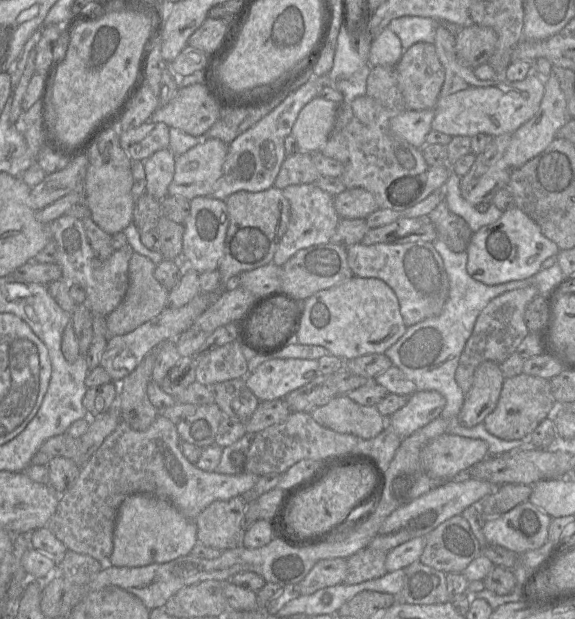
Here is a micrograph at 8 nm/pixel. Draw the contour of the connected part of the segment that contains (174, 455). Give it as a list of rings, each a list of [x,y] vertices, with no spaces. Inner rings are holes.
[[[158,415],[145,431],[133,430],[126,422],[120,420],[115,430],[81,467],[80,474],[73,486],[59,495],[56,511],[46,527],[65,545],[68,551],[88,555],[98,562],[106,564],[113,551],[113,532],[117,511],[128,496],[133,494],[153,495],[171,503],[186,518],[195,520],[212,502],[243,496],[253,488],[260,477],[252,473],[229,475],[203,471],[186,459],[180,449],[180,441],[176,425],[163,416]]]

